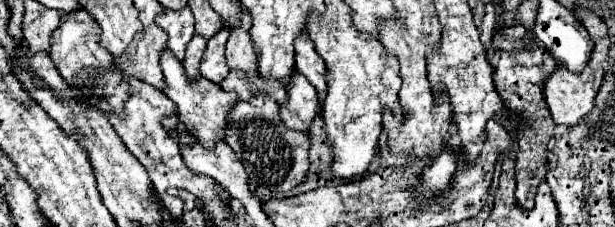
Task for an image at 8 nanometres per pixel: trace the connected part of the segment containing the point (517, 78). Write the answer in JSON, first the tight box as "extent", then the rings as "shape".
{"extent":[488,20,558,210],"shape":[[[506,20],[506,26],[500,28],[492,38],[492,48],[488,50],[488,62],[494,66],[494,84],[504,98],[506,108],[520,114],[528,126],[528,130],[520,130],[518,134],[518,158],[516,158],[516,202],[524,210],[532,210],[534,196],[542,180],[546,180],[546,164],[548,164],[548,142],[554,136],[554,122],[548,114],[548,106],[544,102],[544,82],[552,70],[558,68],[556,60],[538,46],[534,40],[530,46],[522,46],[520,38],[524,36],[522,26],[512,26],[512,20]]]}

